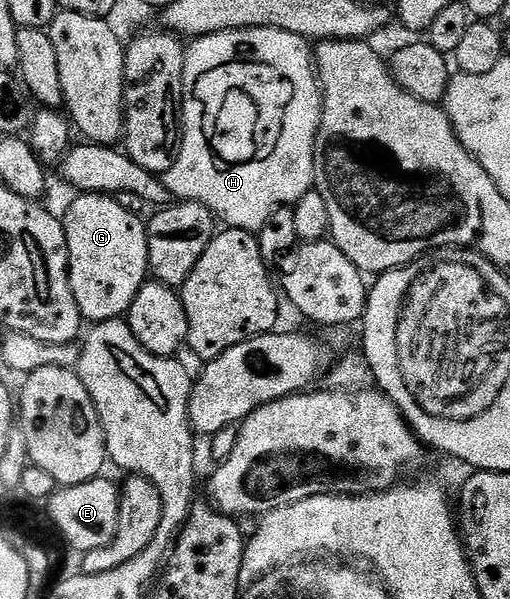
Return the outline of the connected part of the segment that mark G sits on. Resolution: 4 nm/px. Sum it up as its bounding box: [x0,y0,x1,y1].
[63,193,150,324]

